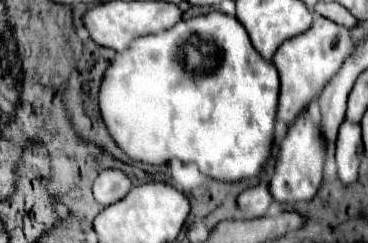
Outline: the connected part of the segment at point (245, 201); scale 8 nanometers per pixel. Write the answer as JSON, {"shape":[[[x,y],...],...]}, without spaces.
{"shape":[[[262,178],[258,186],[248,188],[238,196],[238,208],[246,214],[246,218],[260,218],[268,212],[268,206],[274,200],[268,182],[270,182],[268,178]]]}

